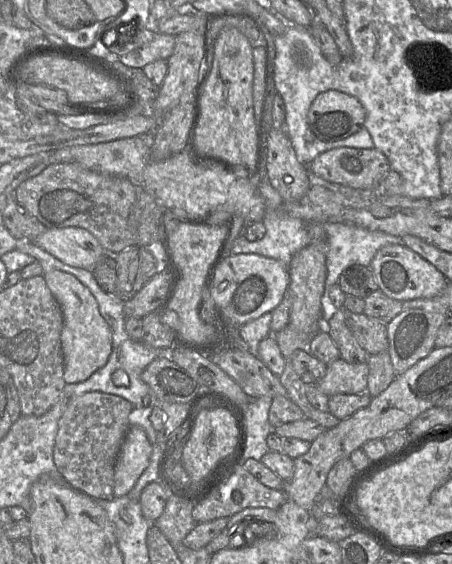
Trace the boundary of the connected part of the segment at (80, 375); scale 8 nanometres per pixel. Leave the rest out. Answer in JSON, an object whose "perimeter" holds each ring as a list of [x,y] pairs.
{"perimeter":[[[53,270],[44,275],[46,284],[57,300],[63,314],[61,346],[64,354],[64,380],[74,384],[88,379],[106,365],[112,352],[112,332],[99,312],[97,300],[74,275]]]}

